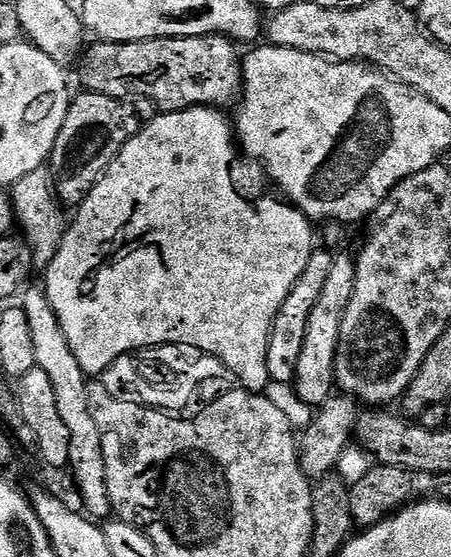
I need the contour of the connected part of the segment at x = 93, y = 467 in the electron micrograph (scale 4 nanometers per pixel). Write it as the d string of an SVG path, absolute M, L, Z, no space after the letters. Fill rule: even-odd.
M28 287L21 298L21 307L27 314L31 325L31 336L34 339L35 358L38 369L46 372L54 385L55 401L57 401L59 416L71 435L70 451L68 453L69 468L73 470L73 478L77 481L77 490L81 493L81 502L85 505L84 513L90 519L108 519L113 514L111 496L107 490L107 472L103 464L102 434L99 432L94 416L91 415L88 377L82 372L74 352L71 351L58 318L50 306L49 298L44 289Z

